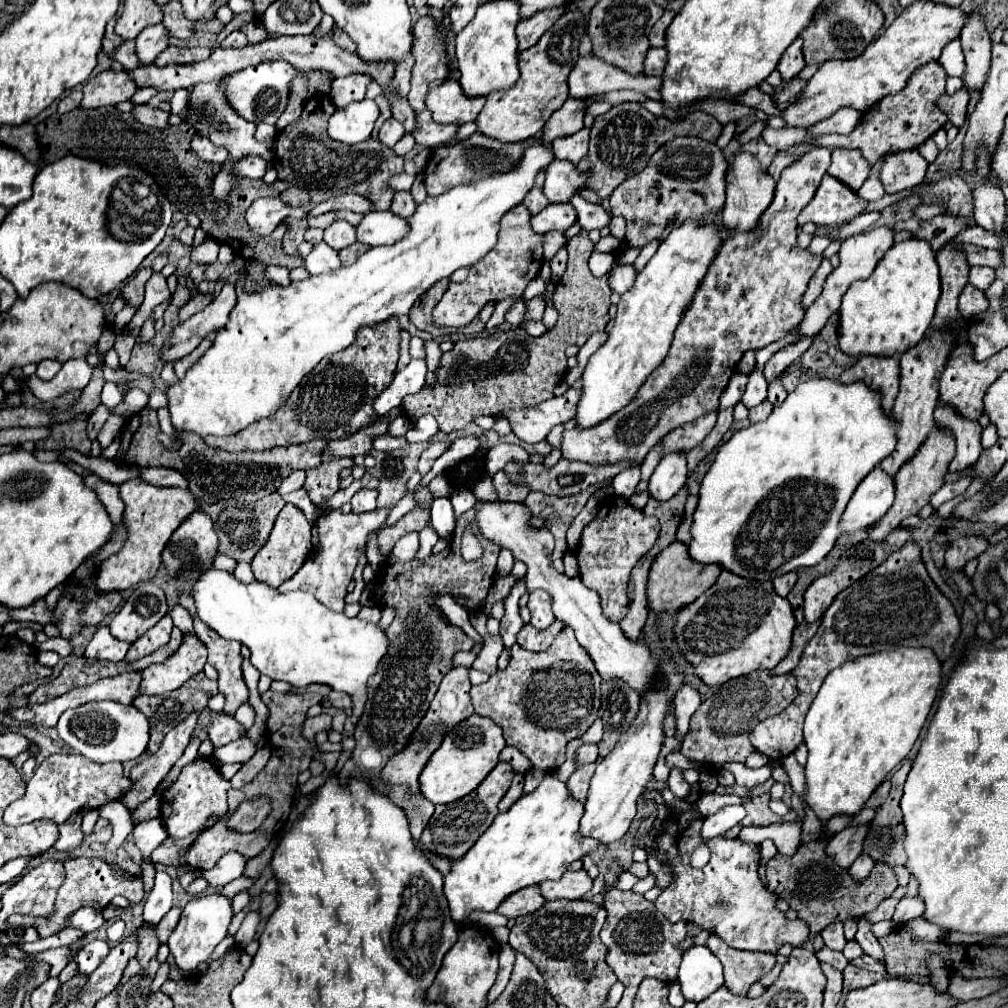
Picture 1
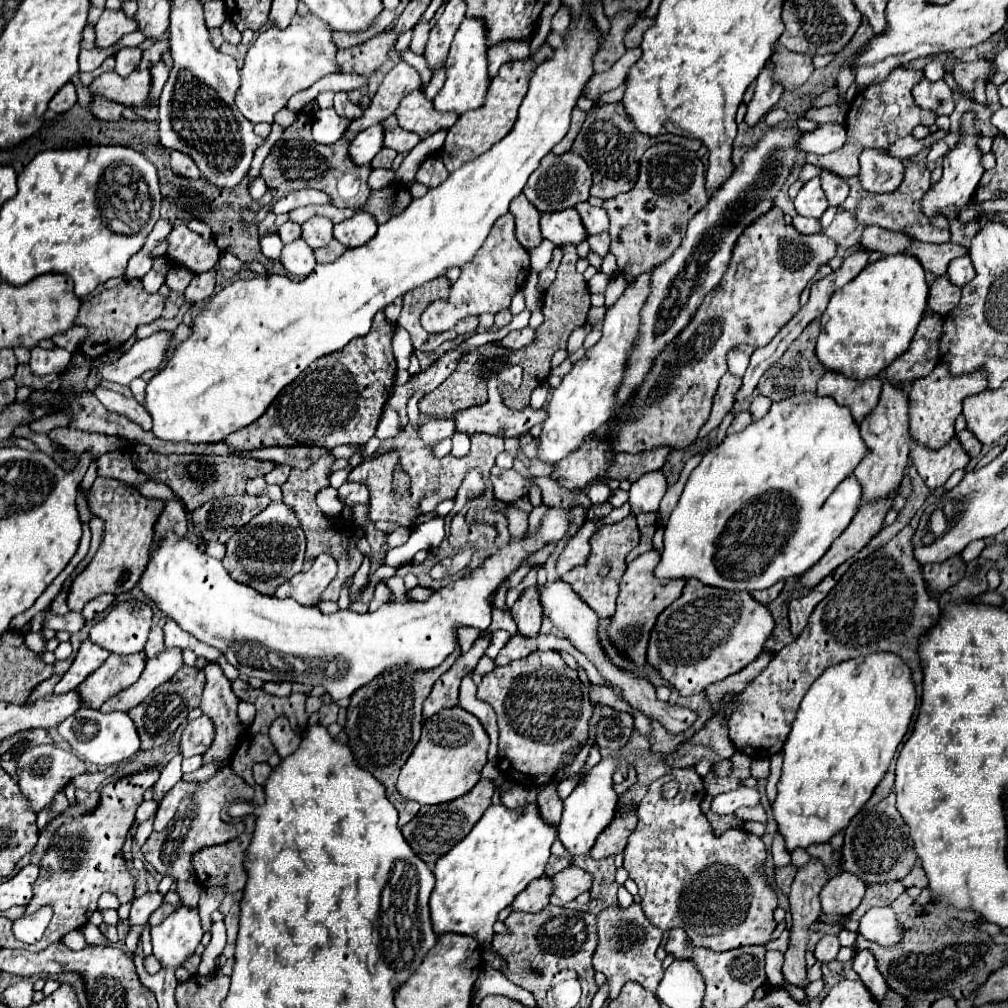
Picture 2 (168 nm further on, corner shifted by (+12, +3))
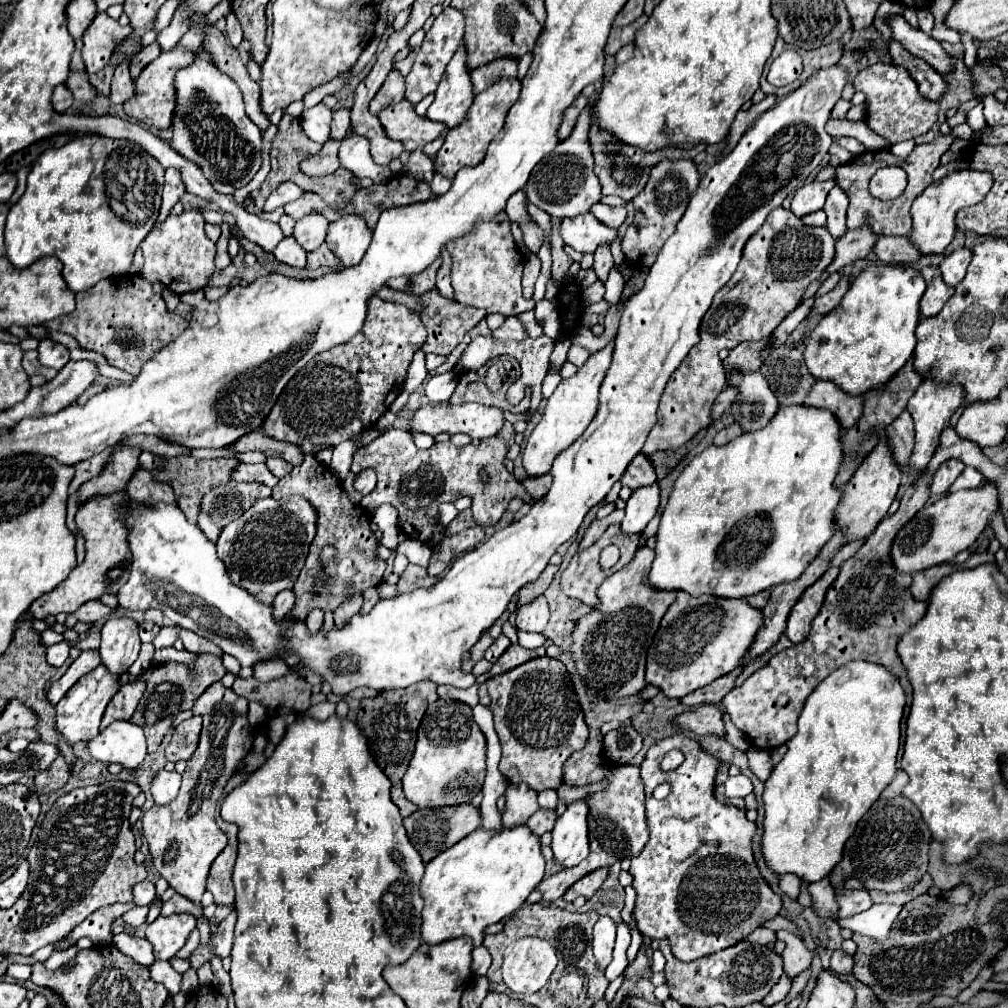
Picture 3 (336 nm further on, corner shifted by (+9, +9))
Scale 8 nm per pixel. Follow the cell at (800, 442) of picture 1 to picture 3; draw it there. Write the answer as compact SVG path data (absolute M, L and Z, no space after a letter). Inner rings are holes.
M789 406L789 408L779 408L777 416L759 432L749 432L741 434L739 438L731 440L725 446L709 446L705 452L695 456L681 476L675 480L673 490L669 494L669 502L663 510L659 530L657 530L657 546L655 546L655 560L651 566L649 574L649 584L657 590L685 590L691 596L703 596L711 594L717 598L749 598L753 594L759 594L763 590L769 590L777 584L791 582L801 576L801 572L809 566L809 562L817 556L817 552L823 548L823 544L833 536L835 526L833 526L833 512L835 506L839 504L841 492L825 492L823 490L831 488L833 476L837 474L837 464L841 464L841 448L837 448L837 440L841 438L841 428L837 428L837 422L829 412L821 412L819 408L801 408L801 406Z

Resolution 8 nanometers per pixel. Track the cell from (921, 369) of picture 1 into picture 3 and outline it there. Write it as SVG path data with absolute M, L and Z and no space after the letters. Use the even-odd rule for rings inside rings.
M881 440L879 446L863 460L861 468L857 468L853 480L849 480L849 484L843 488L843 498L835 508L835 526L837 530L845 532L845 544L863 540L877 528L881 518L885 518L891 502L895 500L899 480L901 480L901 472L893 460L893 454L887 442Z

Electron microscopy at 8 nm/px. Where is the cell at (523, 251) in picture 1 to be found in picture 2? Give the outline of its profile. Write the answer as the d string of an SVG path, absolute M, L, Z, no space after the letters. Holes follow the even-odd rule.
M508 212L494 222L484 246L478 250L474 260L462 266L462 274L452 284L450 296L442 300L434 300L422 312L420 318L422 328L426 332L446 332L452 330L458 324L458 320L464 320L468 316L480 316L484 312L496 314L498 310L508 308L514 292L524 286L528 270L530 270L530 256L524 250L524 246L518 242L514 216Z

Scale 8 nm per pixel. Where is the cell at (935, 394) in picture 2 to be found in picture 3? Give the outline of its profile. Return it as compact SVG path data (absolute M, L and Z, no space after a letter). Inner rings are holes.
M923 382L915 390L915 394L907 402L907 410L915 424L915 446L913 446L913 454L909 458L907 468L915 470L915 472L925 470L925 466L929 464L929 460L937 448L939 434L949 426L949 418L959 406L961 406L961 388L953 388L953 384L945 384L945 388L937 388L937 384Z

